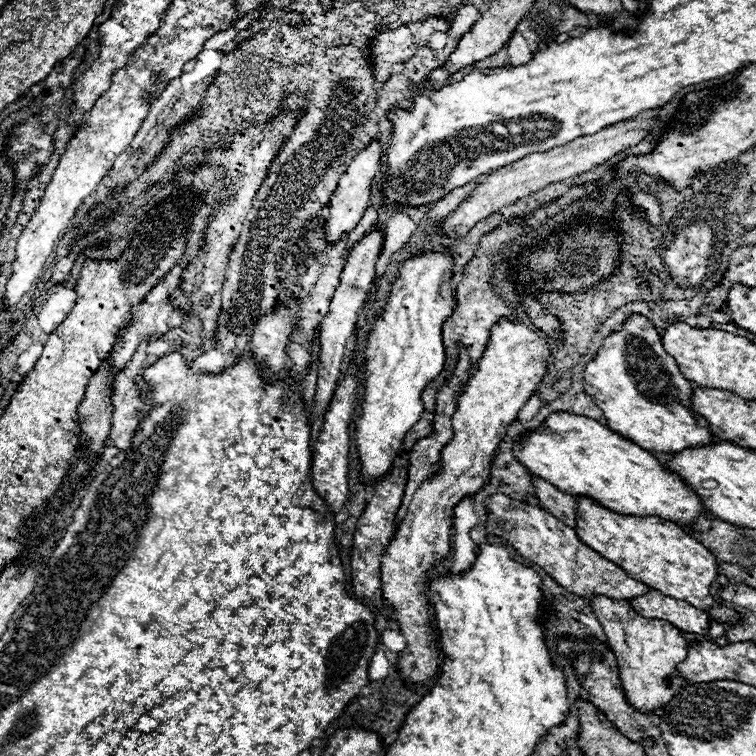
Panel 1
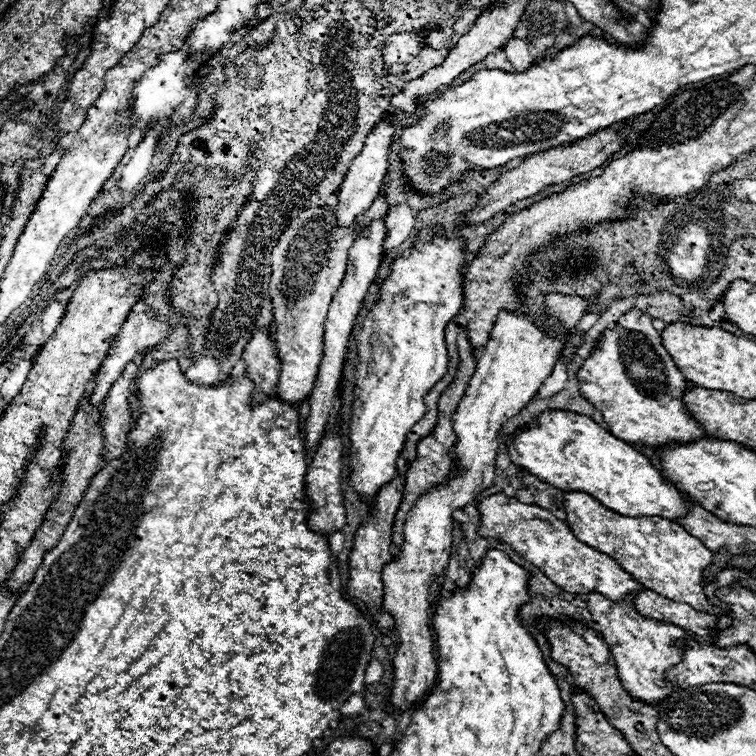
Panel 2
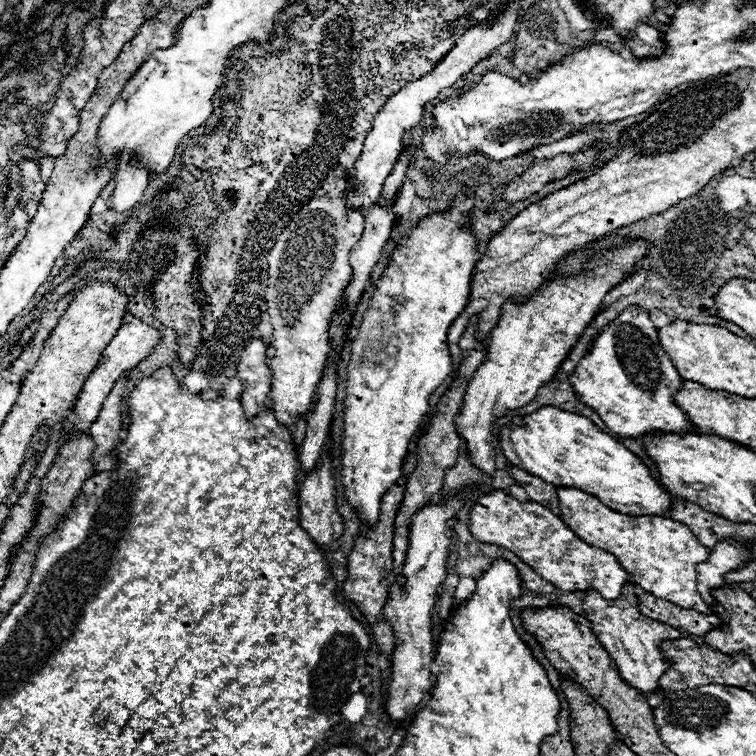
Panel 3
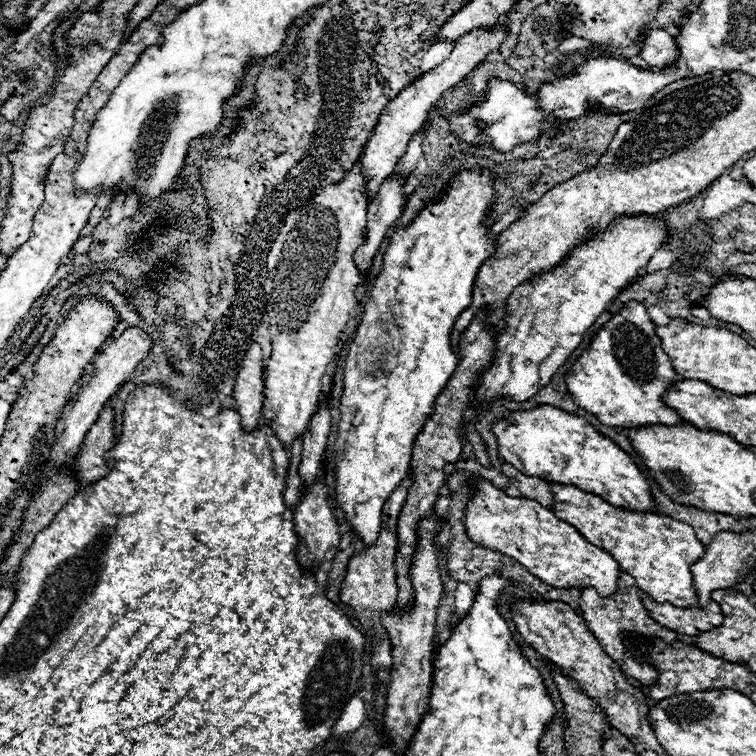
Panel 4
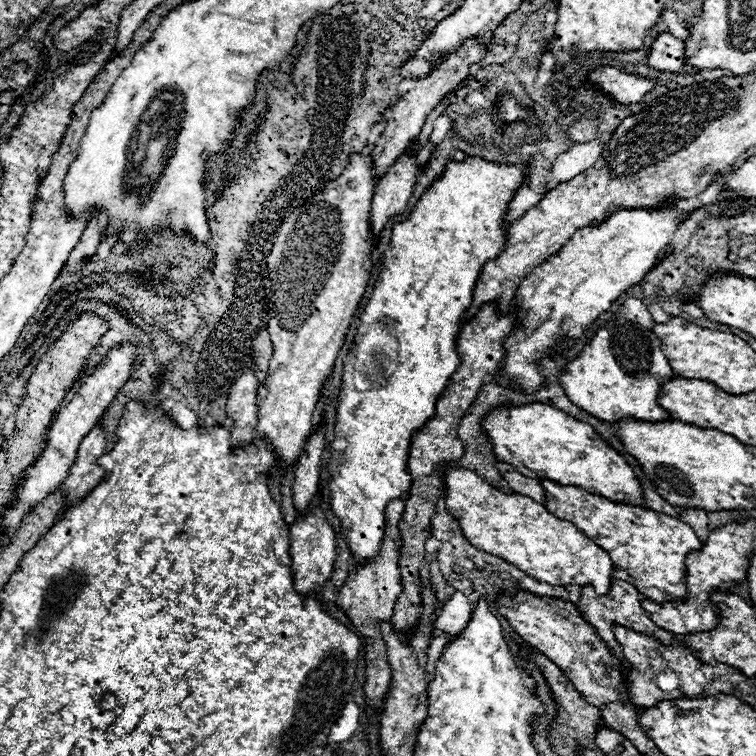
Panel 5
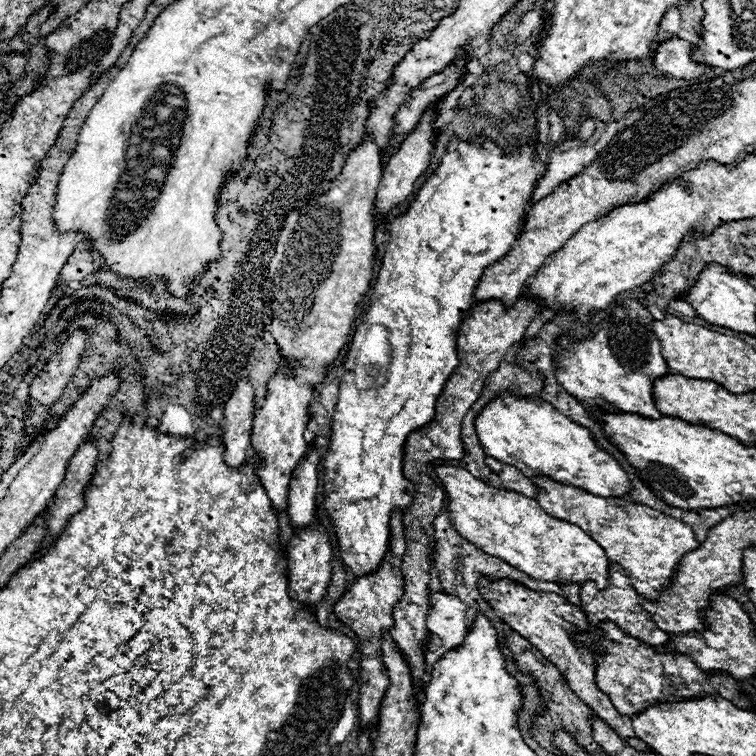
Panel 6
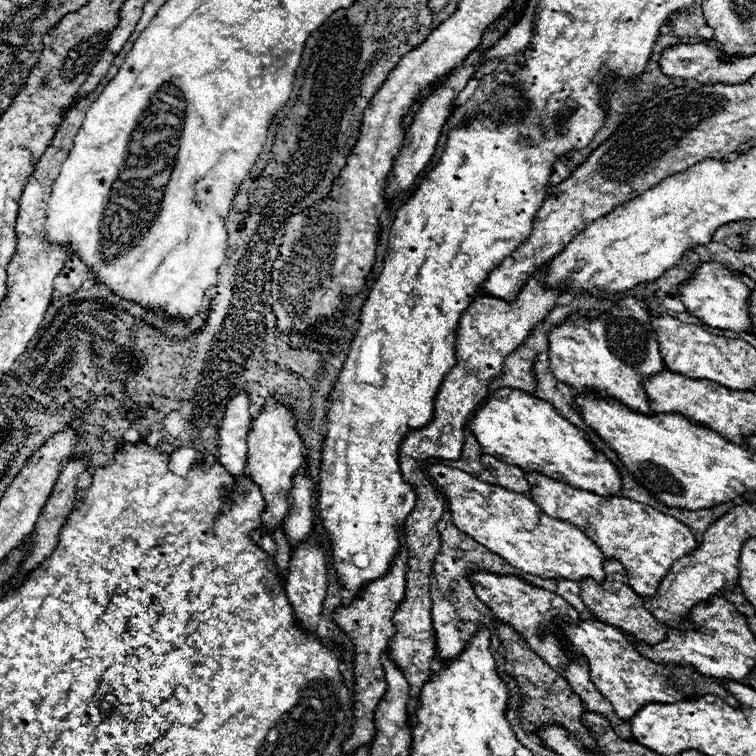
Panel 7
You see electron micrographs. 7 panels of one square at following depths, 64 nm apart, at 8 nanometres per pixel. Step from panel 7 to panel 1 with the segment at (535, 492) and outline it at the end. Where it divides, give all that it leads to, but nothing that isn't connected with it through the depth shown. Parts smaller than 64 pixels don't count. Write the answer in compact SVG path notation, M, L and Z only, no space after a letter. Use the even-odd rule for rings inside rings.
M586 496L576 498L576 534L578 538L604 558L612 560L634 580L662 592L664 596L688 602L706 612L712 620L726 624L738 622L736 612L726 608L710 596L710 584L718 574L716 556L704 548L696 538L686 534L678 524L658 516L624 516L616 514Z

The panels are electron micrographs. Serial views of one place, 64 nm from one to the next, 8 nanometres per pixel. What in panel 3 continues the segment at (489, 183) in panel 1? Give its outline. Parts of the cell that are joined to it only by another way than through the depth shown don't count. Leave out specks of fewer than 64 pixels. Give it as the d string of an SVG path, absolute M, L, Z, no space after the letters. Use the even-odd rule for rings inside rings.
M588 150L584 154L558 154L552 160L536 160L530 170L526 170L522 176L514 178L506 184L504 194L496 200L496 208L506 208L508 204L514 204L534 192L538 192L546 182L562 178L574 168L590 168L594 162L594 150Z

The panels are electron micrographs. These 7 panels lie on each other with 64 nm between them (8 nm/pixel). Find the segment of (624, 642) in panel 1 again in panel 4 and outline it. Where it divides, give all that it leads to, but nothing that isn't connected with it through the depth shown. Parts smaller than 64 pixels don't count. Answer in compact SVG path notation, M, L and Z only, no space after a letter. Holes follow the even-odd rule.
M624 580L618 582L618 590L616 594L602 598L598 596L598 592L594 588L584 588L582 590L582 598L580 598L580 610L582 610L582 618L588 622L588 628L592 630L592 634L600 640L603 650L620 664L622 672L628 678L638 680L640 684L654 684L658 678L658 672L650 666L650 664L642 664L642 661L634 658L626 650L622 641L622 634L638 634L638 636L646 636L646 638L662 638L664 642L674 642L676 640L676 632L668 630L664 626L660 626L658 622L654 622L648 612L644 610L642 602L640 602L640 594L638 594L638 586L636 584L626 584Z

